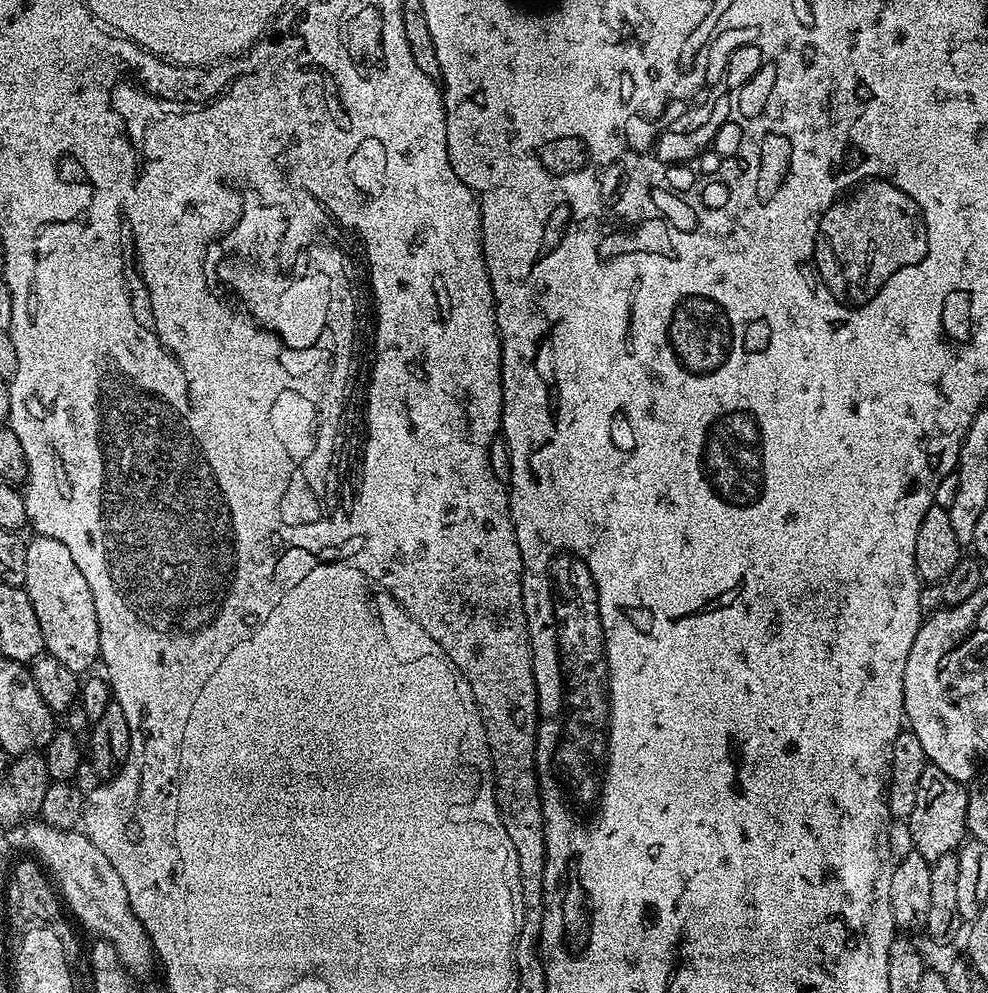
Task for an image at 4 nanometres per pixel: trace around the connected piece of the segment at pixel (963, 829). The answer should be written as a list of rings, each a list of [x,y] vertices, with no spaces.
[[[931,766],[924,768],[922,778],[918,778],[918,802],[914,802],[914,810],[909,814],[907,821],[913,849],[922,854],[922,858],[931,862],[956,852],[969,835],[968,788],[942,770]]]

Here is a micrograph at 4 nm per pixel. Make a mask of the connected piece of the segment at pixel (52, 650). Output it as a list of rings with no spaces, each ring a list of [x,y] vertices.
[[[33,535],[31,539],[24,545],[26,578],[22,587],[30,598],[30,606],[34,606],[34,614],[38,614],[38,626],[42,626],[47,655],[58,658],[58,662],[69,670],[87,673],[87,668],[100,660],[98,610],[94,610],[94,594],[90,594],[90,585],[74,563],[69,548],[62,546],[58,538]]]

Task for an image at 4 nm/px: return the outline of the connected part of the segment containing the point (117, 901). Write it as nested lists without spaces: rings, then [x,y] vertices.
[[[43,822],[32,823],[27,825],[28,844],[36,851],[35,859],[50,873],[58,892],[64,895],[77,922],[89,928],[93,937],[110,942],[118,950],[129,977],[148,976],[152,968],[154,972],[158,961],[152,943],[142,922],[138,922],[132,912],[128,887],[122,886],[122,878],[118,878],[118,870],[110,866],[110,858],[106,858],[106,854],[102,854],[83,831],[58,830]]]

